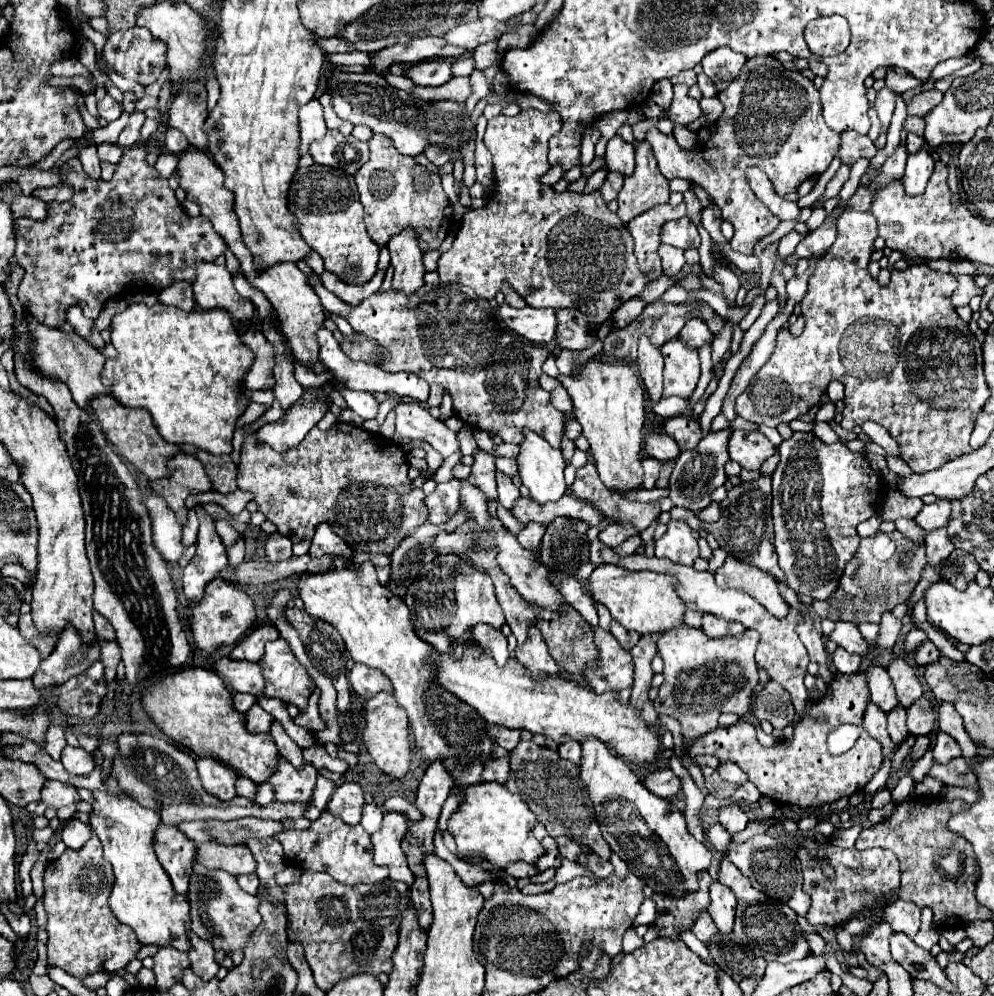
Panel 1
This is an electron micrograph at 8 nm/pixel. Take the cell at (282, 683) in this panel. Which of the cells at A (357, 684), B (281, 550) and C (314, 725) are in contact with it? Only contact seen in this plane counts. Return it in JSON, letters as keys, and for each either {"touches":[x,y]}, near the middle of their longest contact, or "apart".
{"A":"apart","B":"apart","C":{"touches":[308,700]}}

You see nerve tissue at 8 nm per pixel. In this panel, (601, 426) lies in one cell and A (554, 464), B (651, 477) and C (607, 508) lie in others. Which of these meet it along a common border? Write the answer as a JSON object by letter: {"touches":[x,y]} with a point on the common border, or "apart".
{"A":"apart","B":{"touches":[643,470]},"C":{"touches":[604,482]}}

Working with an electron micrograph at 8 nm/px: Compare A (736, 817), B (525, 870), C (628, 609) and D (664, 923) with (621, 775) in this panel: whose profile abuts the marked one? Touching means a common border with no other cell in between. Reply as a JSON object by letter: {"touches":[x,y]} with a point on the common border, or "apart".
{"A":"apart","B":"apart","C":"apart","D":{"touches":[689,893]}}

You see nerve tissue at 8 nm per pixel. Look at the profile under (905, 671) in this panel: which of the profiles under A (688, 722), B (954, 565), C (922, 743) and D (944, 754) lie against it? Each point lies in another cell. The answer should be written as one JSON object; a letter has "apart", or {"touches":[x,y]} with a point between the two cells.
{"A":"apart","B":"apart","C":"apart","D":"apart"}

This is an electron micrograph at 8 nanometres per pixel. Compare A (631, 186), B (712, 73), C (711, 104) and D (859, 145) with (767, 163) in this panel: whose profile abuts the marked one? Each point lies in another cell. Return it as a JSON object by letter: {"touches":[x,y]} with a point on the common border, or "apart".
{"A":{"touches":[656,160]},"B":{"touches":[735,77]},"C":{"touches":[723,107]},"D":{"touches":[838,144]}}

